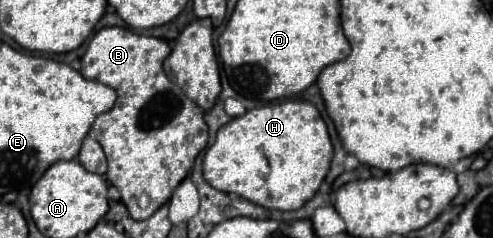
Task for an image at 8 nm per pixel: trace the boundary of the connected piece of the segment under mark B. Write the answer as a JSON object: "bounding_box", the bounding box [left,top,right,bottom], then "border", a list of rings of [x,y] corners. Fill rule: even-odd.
{"bounding_box":[81,27,209,219],"border":[[[105,27],[89,41],[85,55],[81,57],[81,75],[85,79],[93,79],[105,83],[117,91],[117,103],[107,113],[101,113],[89,135],[101,143],[107,157],[107,181],[115,185],[121,193],[121,201],[129,209],[133,219],[149,219],[161,205],[165,205],[175,191],[175,187],[189,175],[195,157],[207,147],[209,129],[203,119],[203,111],[197,103],[187,99],[183,89],[169,81],[163,71],[163,61],[171,53],[167,41],[137,35],[123,27]]]}

